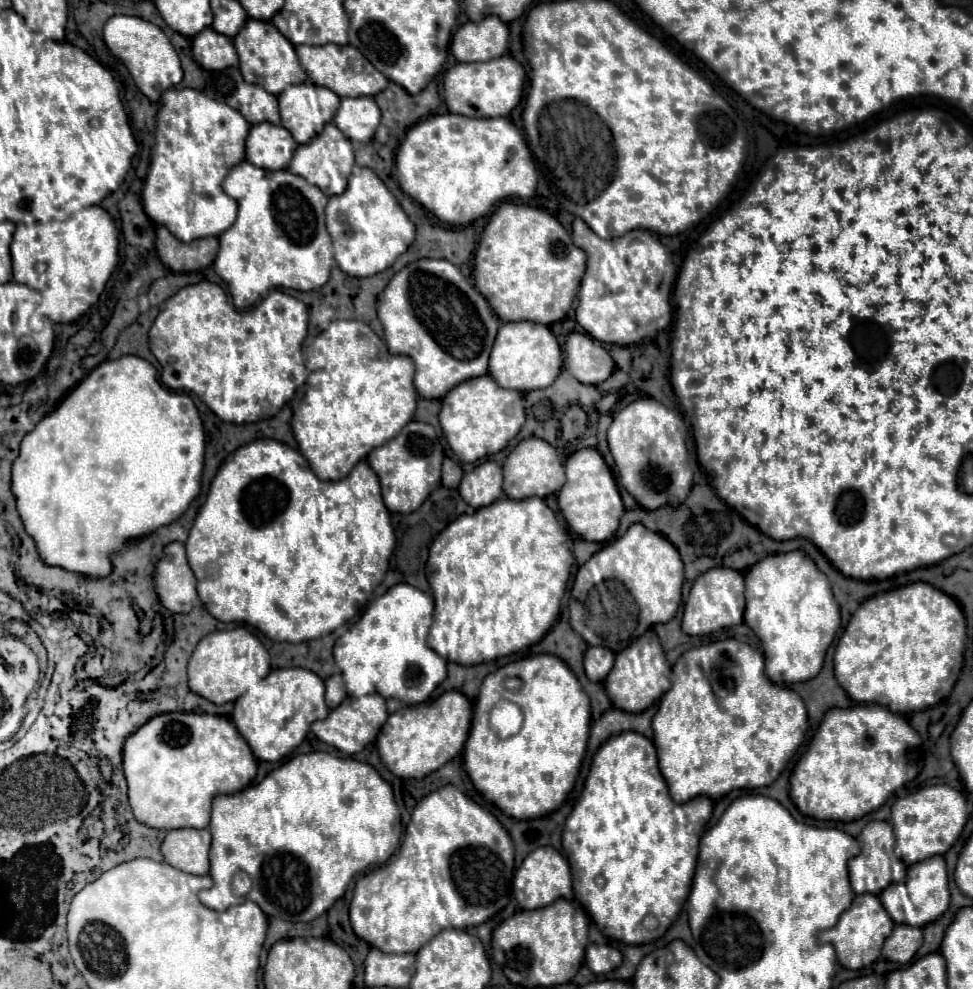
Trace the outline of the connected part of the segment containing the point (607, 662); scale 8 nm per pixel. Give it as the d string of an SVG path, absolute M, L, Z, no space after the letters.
M588 647L584 657L584 669L588 679L602 683L608 677L610 669L614 667L614 659L616 655L606 647Z

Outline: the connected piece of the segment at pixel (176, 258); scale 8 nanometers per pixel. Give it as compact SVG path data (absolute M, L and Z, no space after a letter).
M158 227L156 233L158 233L158 239L156 239L158 257L166 267L170 267L176 273L200 271L208 267L216 257L216 251L218 251L216 237L182 243L166 227Z

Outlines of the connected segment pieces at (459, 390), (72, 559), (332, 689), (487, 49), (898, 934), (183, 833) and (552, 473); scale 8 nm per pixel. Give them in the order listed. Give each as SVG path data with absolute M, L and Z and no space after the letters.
M490 375L460 383L442 399L440 427L454 455L462 459L462 463L476 463L486 455L502 451L508 441L516 437L524 421L526 411L522 403L522 393L500 387Z
M124 355L120 359L100 363L50 415L46 415L34 427L34 431L24 435L20 443L20 455L16 457L12 465L12 493L16 497L18 515L24 523L26 533L34 539L42 563L50 567L62 567L66 571L80 573L90 579L106 579L112 573L110 555L122 551L128 545L128 541L150 535L162 525L170 525L200 495L200 481L204 471L204 449L206 449L204 425L192 397L186 393L170 393L168 389L164 389L160 381L156 379L156 367L152 363L136 355Z
M332 675L330 679L326 679L326 703L330 709L338 707L346 697L346 689L344 689L344 681L342 675Z
M496 15L484 17L480 23L462 25L452 37L452 55L462 61L490 61L508 51L510 31L508 25Z
M896 925L892 935L884 941L882 955L894 963L908 963L922 945L922 929L910 925Z
M208 829L168 831L162 843L162 855L166 863L190 875L208 875L210 871L208 851L210 851Z
M530 437L520 441L514 451L504 461L504 493L510 499L526 499L526 497L548 497L558 493L566 483L564 465L556 453L556 449L544 439Z

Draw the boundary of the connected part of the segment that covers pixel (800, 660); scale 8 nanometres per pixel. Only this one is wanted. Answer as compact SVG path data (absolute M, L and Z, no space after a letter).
M802 551L768 555L746 573L744 621L760 637L766 675L778 685L814 679L842 623L826 575Z

